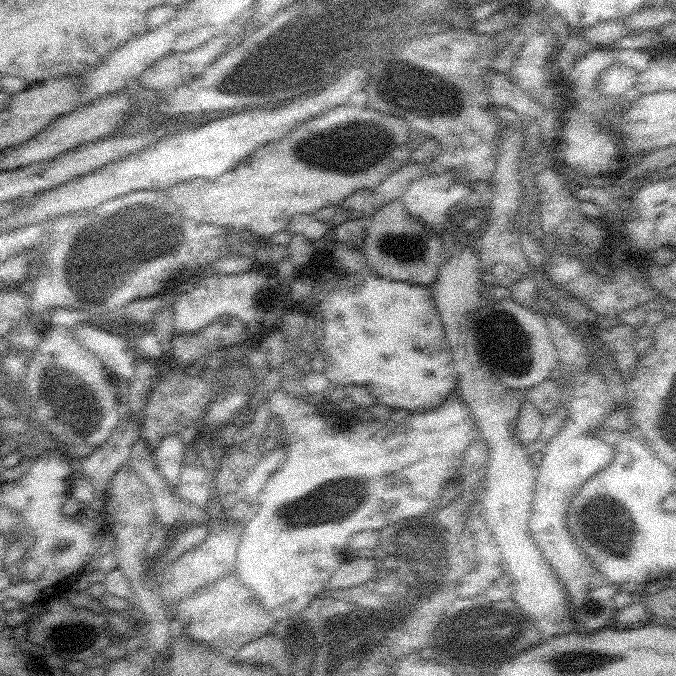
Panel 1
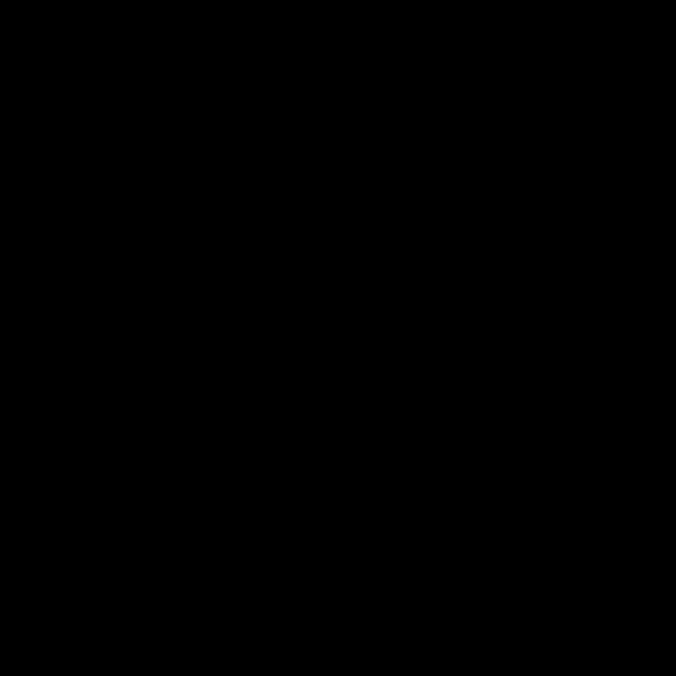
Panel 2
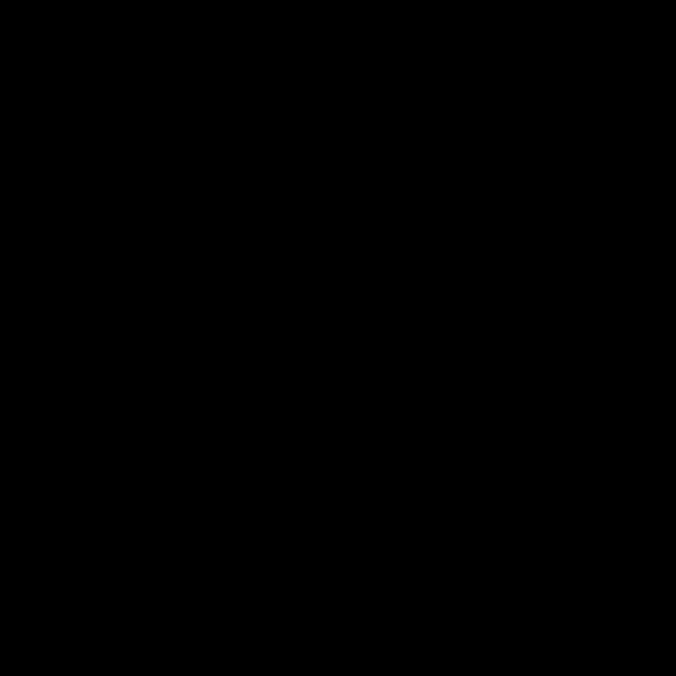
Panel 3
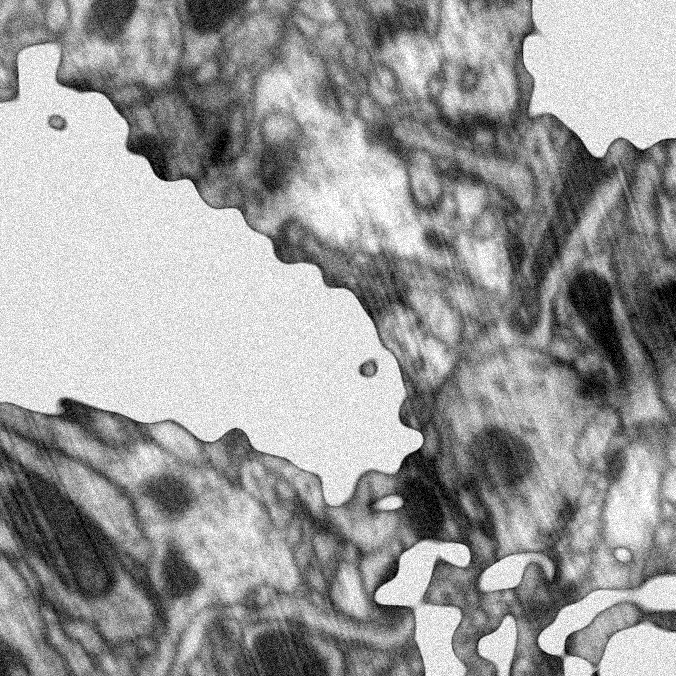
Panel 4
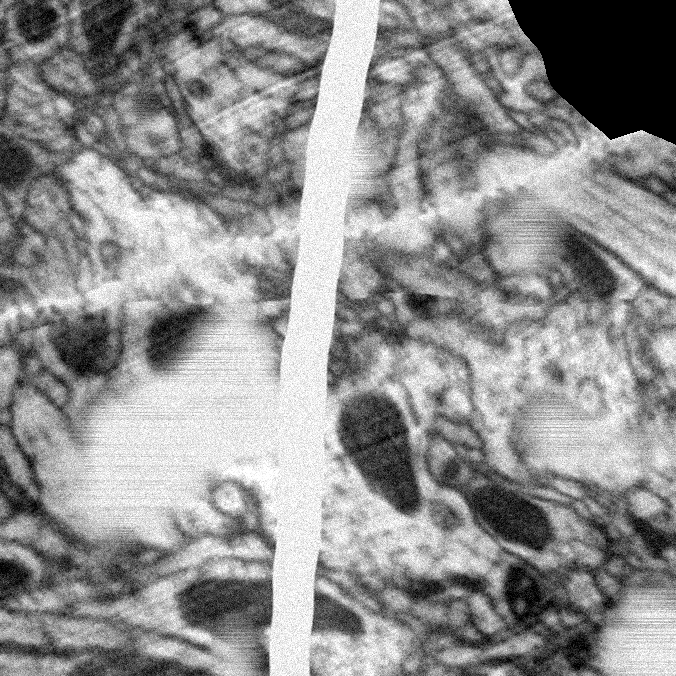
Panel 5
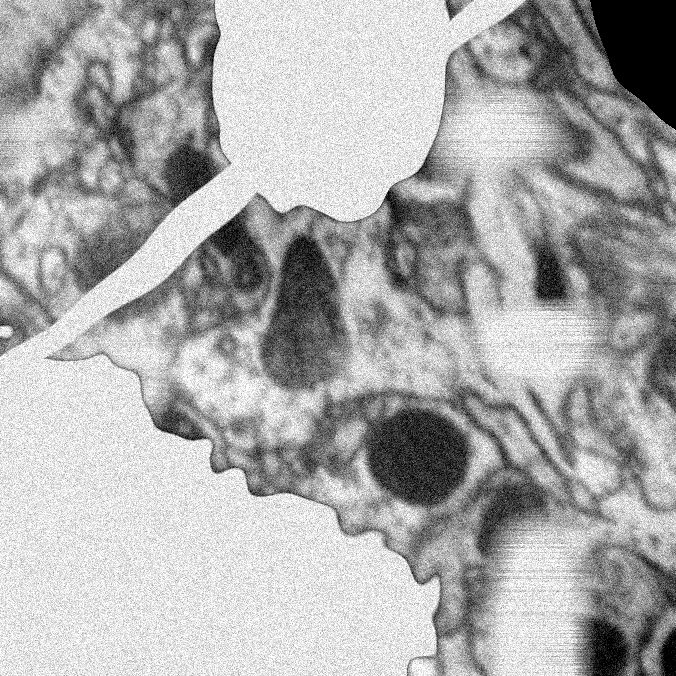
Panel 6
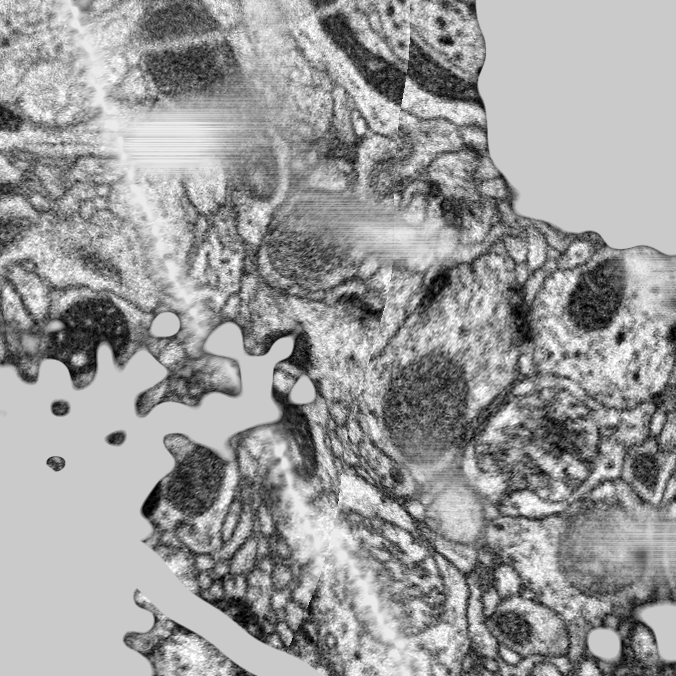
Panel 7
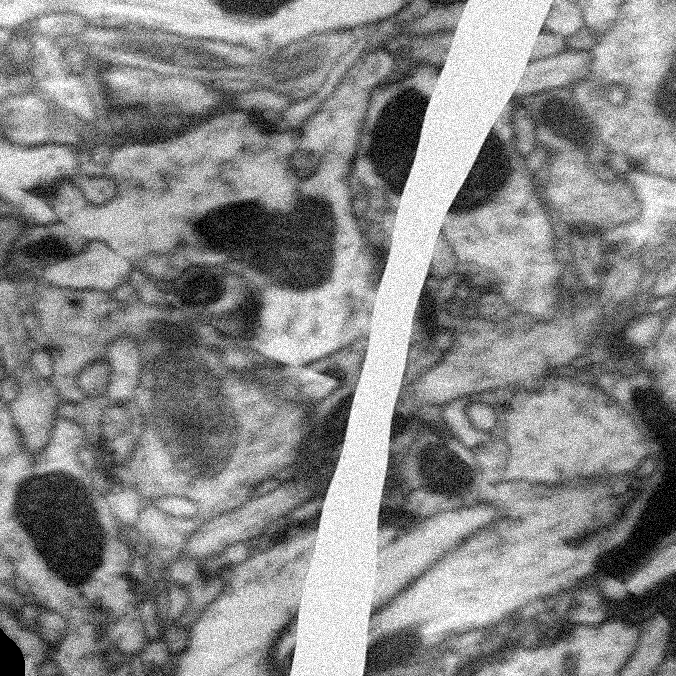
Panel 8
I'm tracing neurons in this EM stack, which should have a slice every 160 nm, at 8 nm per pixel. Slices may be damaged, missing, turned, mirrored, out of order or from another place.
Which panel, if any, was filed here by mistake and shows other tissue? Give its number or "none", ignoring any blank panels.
7

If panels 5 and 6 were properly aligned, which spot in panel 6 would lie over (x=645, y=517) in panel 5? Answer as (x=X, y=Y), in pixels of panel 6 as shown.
(x=72, y=136)

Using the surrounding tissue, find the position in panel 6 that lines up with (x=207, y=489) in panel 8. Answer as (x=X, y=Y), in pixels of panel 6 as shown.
(x=73, y=282)

